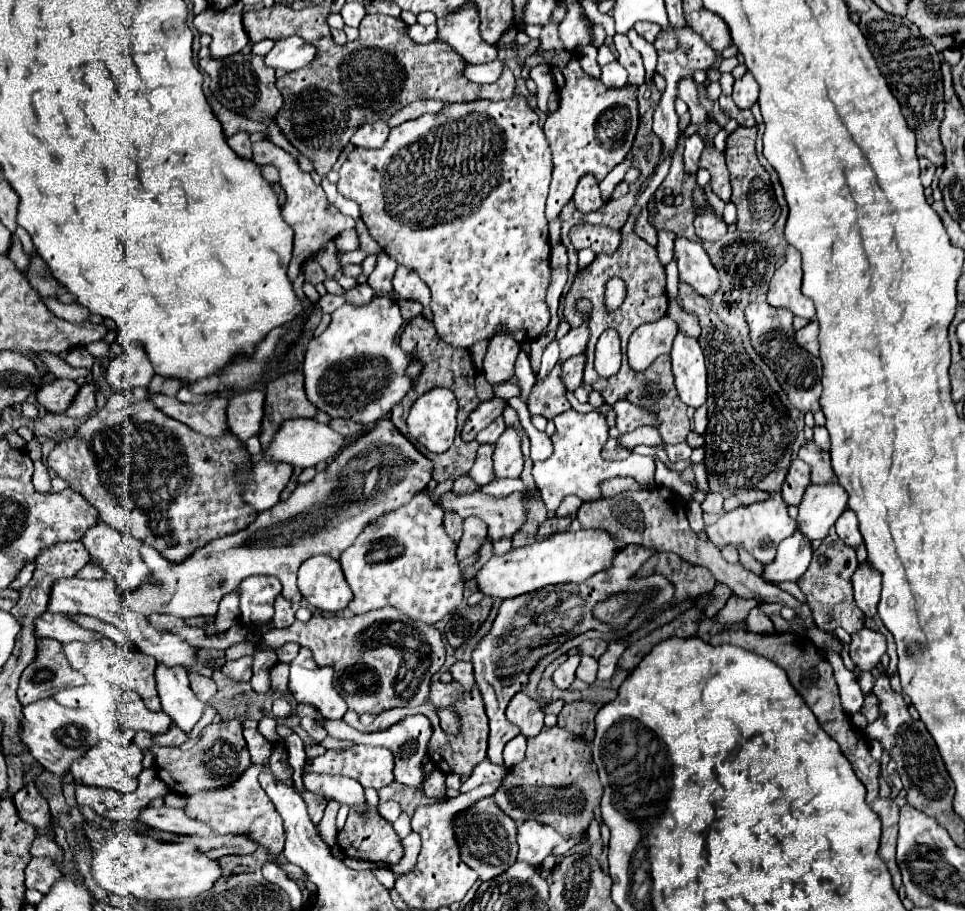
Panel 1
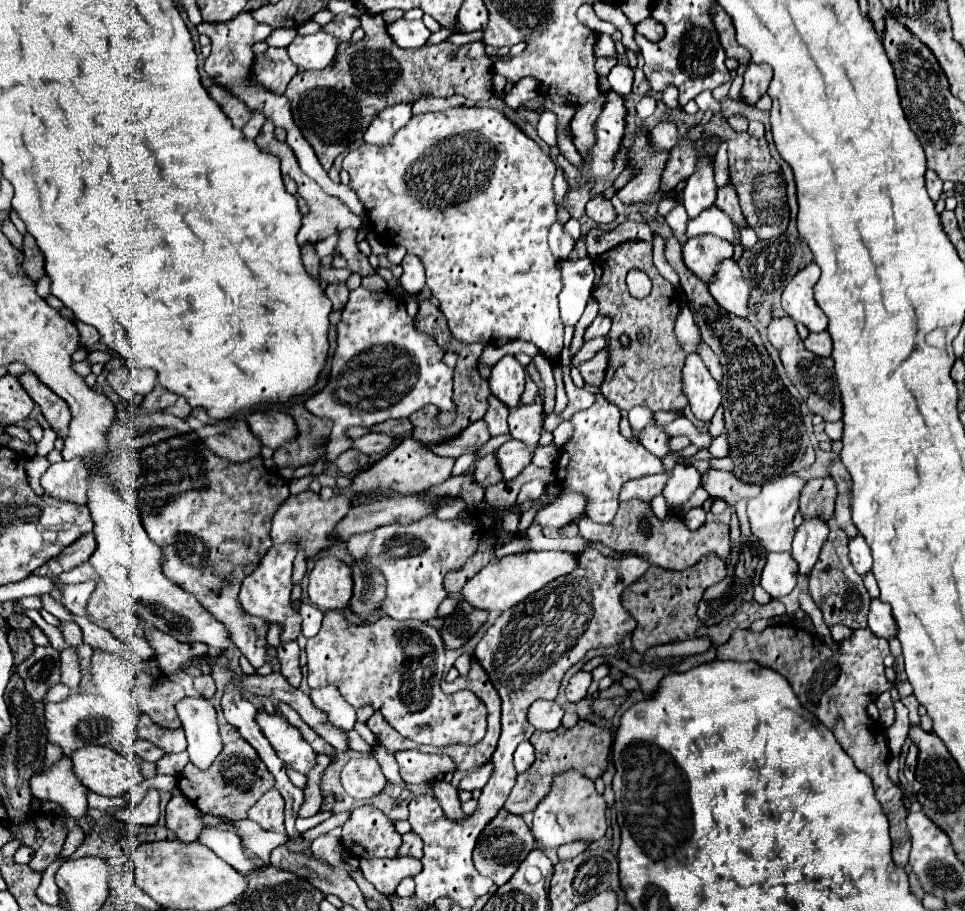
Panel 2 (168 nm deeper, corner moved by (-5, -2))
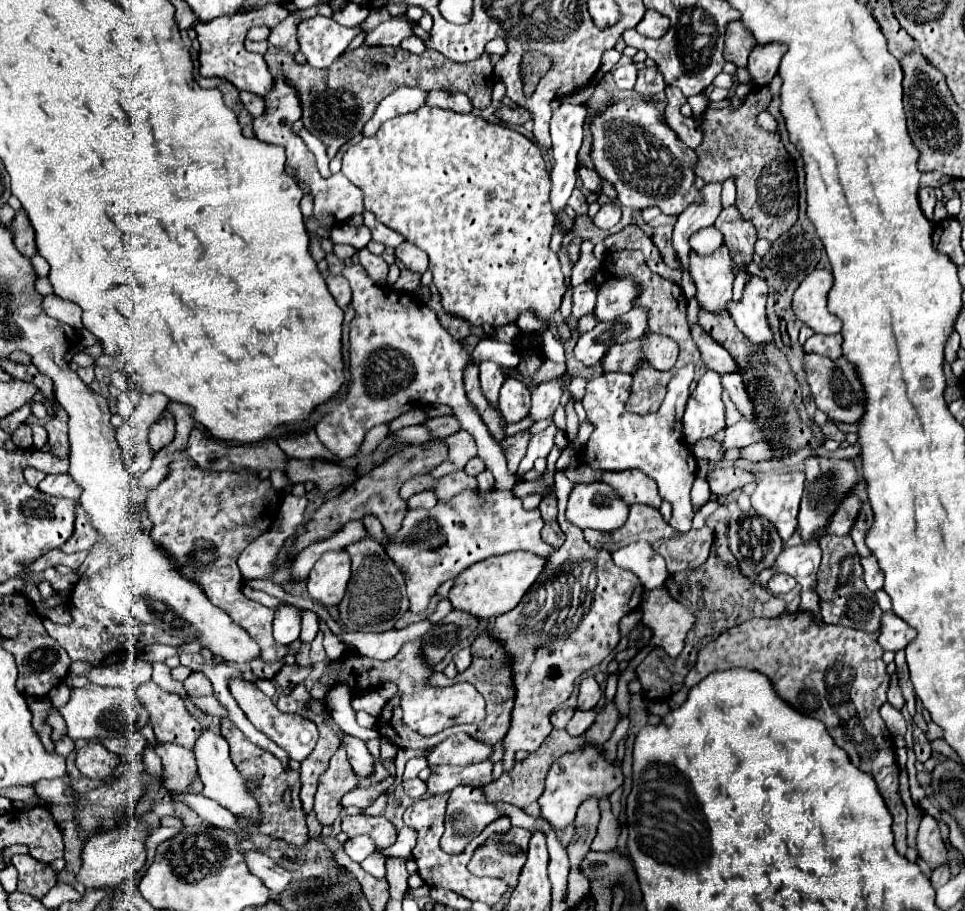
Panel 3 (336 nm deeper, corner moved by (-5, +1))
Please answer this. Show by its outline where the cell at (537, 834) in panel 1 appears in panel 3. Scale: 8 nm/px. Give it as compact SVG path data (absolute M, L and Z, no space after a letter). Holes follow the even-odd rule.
M591 747L581 749L579 753L567 753L563 757L559 757L553 767L547 773L545 779L545 791L539 797L539 807L541 807L541 817L545 821L549 821L549 825L559 831L565 829L567 825L573 823L575 813L579 809L579 805L589 799L595 797L597 801L603 797L609 797L619 785L623 783L623 773L621 767L617 765L609 765L601 753L597 753Z

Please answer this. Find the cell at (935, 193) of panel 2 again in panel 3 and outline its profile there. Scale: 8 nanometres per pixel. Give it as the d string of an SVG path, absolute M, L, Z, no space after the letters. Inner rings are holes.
M923 187L919 191L919 203L921 203L921 209L923 213L927 215L927 219L933 219L933 207L937 203L937 197L935 197L935 189L933 187Z

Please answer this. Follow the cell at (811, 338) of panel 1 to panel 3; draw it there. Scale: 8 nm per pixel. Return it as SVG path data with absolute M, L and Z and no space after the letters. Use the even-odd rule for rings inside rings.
M815 333L805 341L803 349L807 353L819 353L819 355L827 355L831 359L837 359L841 355L841 341L843 339L841 339L839 333L837 335L819 335L819 333Z

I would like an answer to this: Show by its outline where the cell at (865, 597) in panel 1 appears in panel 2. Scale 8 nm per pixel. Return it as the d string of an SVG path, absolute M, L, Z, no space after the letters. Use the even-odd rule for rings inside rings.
M881 600L871 602L869 628L875 636L885 638L885 640L897 636L897 626L895 626L895 618L891 614L891 608L887 608L887 604L883 604Z

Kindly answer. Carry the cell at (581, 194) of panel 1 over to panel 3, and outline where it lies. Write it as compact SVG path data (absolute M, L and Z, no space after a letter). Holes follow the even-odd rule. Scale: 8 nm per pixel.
M609 201L609 203L601 205L597 215L593 217L593 223L599 229L611 229L613 225L619 223L619 219L621 219L621 205L617 201Z

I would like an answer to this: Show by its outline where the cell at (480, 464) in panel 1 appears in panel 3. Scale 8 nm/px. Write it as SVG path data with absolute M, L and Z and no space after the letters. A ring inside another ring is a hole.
M549 425L543 433L531 437L531 441L529 441L529 445L527 445L527 451L525 451L525 457L523 457L521 463L519 463L517 475L527 473L527 471L533 467L533 461L535 461L537 457L547 457L547 455L549 455L549 451L551 451L551 447L553 447L555 431L557 431L557 427L555 427L555 425Z

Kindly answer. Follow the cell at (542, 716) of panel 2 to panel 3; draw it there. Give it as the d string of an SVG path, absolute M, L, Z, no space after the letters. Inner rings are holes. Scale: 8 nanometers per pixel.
M561 707L555 713L551 713L551 725L555 729L565 729L565 725L569 723L571 717L573 717L573 709L571 707Z

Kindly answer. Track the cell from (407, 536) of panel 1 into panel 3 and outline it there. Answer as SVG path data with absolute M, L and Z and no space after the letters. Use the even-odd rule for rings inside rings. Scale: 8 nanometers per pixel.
M465 489L451 501L437 503L433 509L409 509L399 533L395 533L395 537L387 537L385 551L407 579L409 611L421 615L427 611L429 601L441 583L455 579L463 569L477 561L519 549L549 557L553 547L541 539L541 529L541 511L525 511L521 507L521 499L517 499L511 491L493 489L487 497L479 489Z

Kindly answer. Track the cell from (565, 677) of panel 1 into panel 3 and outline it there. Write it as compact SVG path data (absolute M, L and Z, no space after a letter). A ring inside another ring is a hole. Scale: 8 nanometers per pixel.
M587 677L581 681L579 685L579 695L577 695L577 709L591 709L597 705L601 697L601 689L599 689L599 683L595 681L595 677Z

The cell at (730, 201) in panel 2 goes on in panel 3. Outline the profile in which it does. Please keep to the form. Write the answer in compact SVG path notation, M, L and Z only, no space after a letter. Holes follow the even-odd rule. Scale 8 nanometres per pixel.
M735 205L725 207L721 211L721 215L715 221L715 227L723 233L725 245L731 251L733 271L739 265L747 265L751 261L751 255L753 255L753 243L757 241L755 227L741 217L741 213Z

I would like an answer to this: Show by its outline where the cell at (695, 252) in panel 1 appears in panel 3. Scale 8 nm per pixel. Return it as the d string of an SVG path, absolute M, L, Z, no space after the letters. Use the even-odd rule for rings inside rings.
M751 275L743 287L741 299L731 301L731 305L727 305L737 327L755 343L773 341L773 333L765 317L765 301L767 301L767 283L761 277Z

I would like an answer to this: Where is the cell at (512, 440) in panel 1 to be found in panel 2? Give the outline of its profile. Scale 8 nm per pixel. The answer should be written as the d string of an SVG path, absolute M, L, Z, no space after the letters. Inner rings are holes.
M523 404L509 414L509 432L525 444L537 444L543 426L543 404Z

